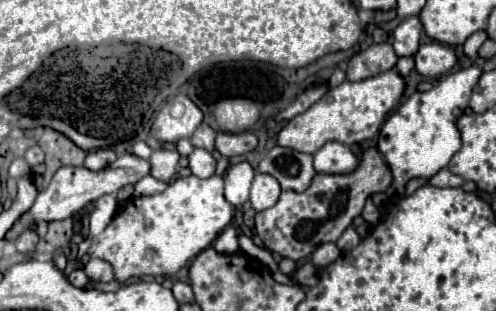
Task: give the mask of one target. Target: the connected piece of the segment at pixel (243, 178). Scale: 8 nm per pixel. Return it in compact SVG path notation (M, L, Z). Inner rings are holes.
M248 161L242 163L234 163L226 169L224 173L224 183L226 183L226 191L224 197L234 205L240 207L248 201L248 193L250 193L250 183L254 179L254 169Z

